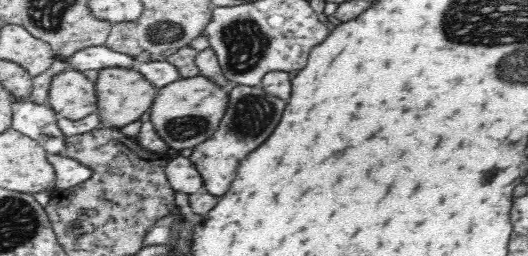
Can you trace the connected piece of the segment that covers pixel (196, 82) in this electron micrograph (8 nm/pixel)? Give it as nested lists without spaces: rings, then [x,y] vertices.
[[[200,74],[188,79],[181,77],[163,88],[158,88],[157,93],[158,95],[149,109],[150,122],[156,130],[156,134],[170,148],[178,151],[186,149],[186,147],[193,148],[214,135],[214,131],[220,127],[222,118],[226,115],[230,101],[229,95],[222,91],[216,82],[210,81]]]

